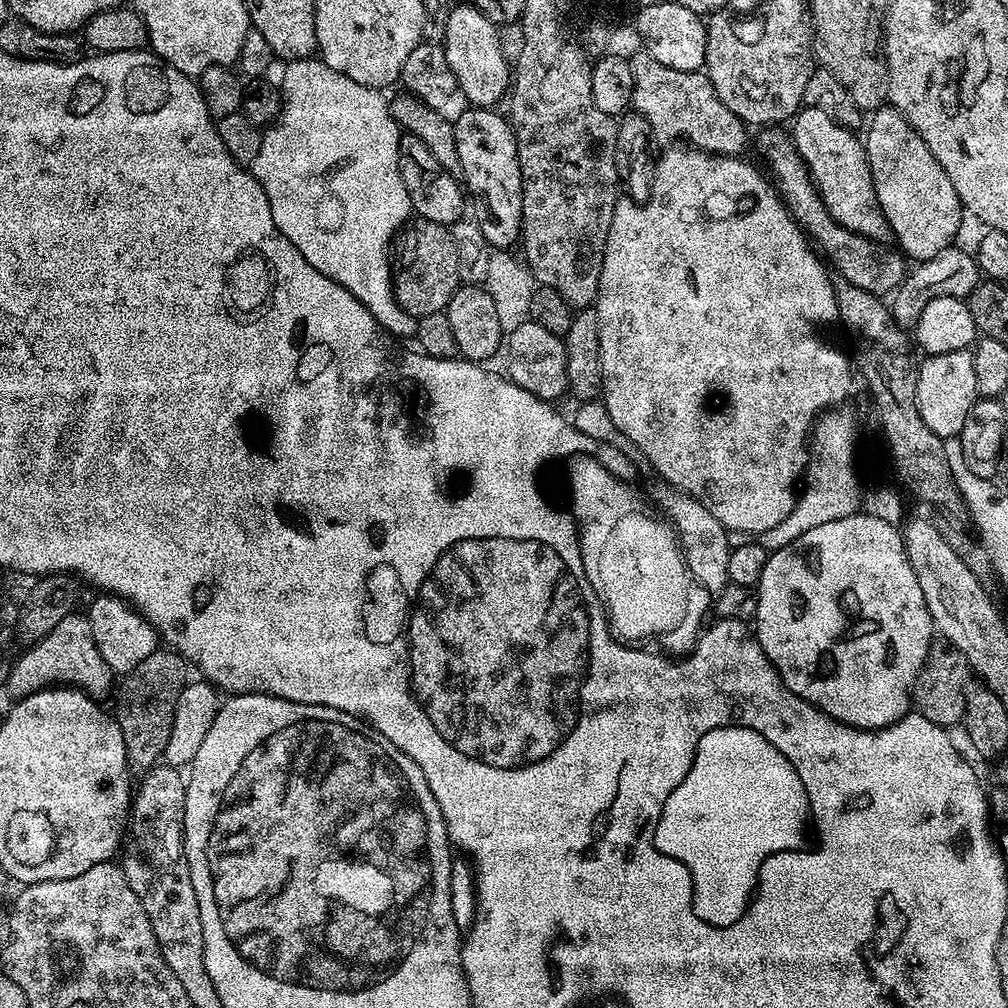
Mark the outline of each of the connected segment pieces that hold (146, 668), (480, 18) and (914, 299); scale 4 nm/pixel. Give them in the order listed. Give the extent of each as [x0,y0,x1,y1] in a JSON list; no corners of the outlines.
[[114,648,188,778],[442,2,510,108],[890,245,982,330]]

